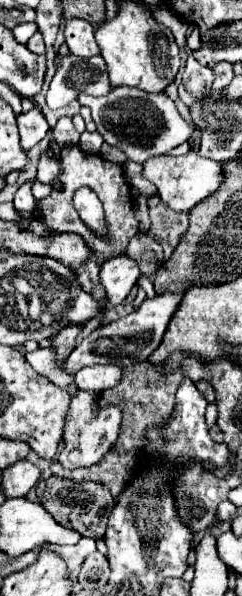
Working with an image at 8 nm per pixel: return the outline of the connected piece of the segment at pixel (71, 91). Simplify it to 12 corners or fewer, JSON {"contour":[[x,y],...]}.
{"contour":[[61,56],[47,92],[63,108],[79,92],[109,94],[101,56]]}

